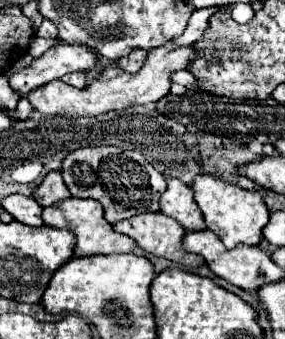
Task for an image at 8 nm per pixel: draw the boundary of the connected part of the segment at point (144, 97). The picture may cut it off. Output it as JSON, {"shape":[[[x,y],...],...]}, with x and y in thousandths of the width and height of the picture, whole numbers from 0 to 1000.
{"shape":[[[586,121],[565,139],[523,150],[516,186],[481,215],[439,215],[411,186],[389,186],[298,263],[263,263],[221,239],[179,239],[172,251],[151,251],[123,263],[116,274],[102,274],[95,292],[123,327],[151,339],[207,339],[207,345],[235,345],[235,339],[242,345],[347,345],[382,327],[446,322],[460,310],[516,310],[516,304],[572,292],[593,274],[593,257],[600,257],[593,221],[614,204],[649,204],[656,186],[677,174],[677,162],[684,162],[677,133],[621,139],[600,121]]]}

